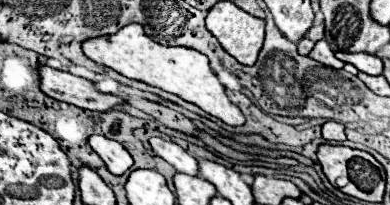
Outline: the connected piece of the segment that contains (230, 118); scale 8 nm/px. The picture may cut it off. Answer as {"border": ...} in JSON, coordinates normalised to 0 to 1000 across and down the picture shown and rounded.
{"border":[[[333,112],[328,132],[308,141],[297,171],[215,200],[210,239],[215,239],[221,278],[231,278],[241,307],[282,327],[287,346],[297,346],[328,385],[364,395],[364,405],[379,405],[379,415],[405,424],[415,444],[446,454],[462,483],[497,502],[523,551],[574,590],[590,620],[626,610],[626,590],[631,590],[621,541],[585,483],[579,434],[559,395],[559,376],[549,366],[528,268],[518,268],[497,239],[482,239],[482,229],[405,220],[369,161],[369,141],[354,112]]]}

